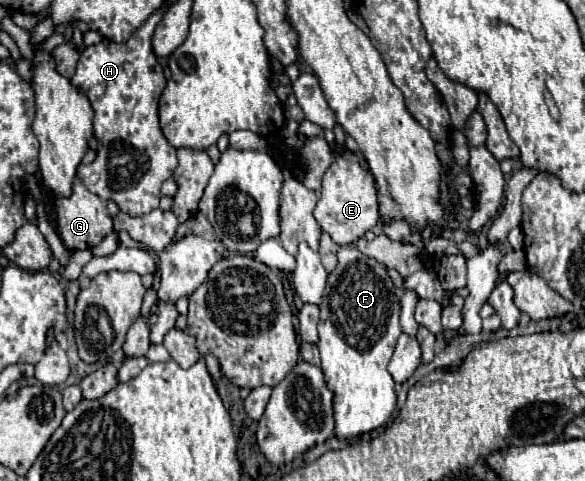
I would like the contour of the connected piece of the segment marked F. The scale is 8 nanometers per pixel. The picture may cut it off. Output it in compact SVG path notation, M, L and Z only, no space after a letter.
M355 245L341 247L337 253L337 267L327 277L327 287L321 303L321 321L319 321L319 353L321 369L329 389L335 391L335 435L339 439L353 439L371 429L381 427L393 415L397 407L395 381L387 371L387 363L393 355L397 337L401 335L399 325L399 295L393 285L393 279L387 273L383 263L363 255Z

